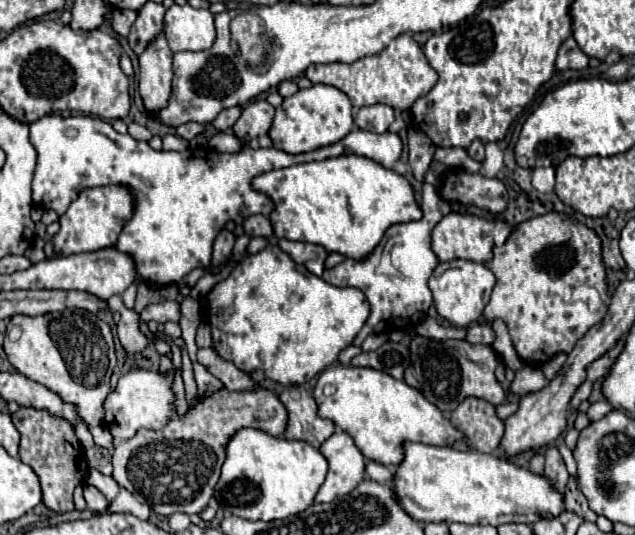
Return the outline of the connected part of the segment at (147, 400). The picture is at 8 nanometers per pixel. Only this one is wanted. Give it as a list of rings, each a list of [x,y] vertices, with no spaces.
[[[130,371],[118,379],[118,385],[110,395],[104,399],[104,421],[106,427],[110,429],[112,437],[116,441],[126,441],[130,439],[138,429],[160,429],[172,415],[174,407],[174,397],[170,393],[170,383],[172,383],[174,371],[168,375],[160,375],[154,371]]]

